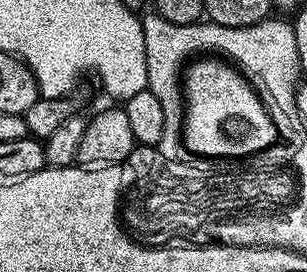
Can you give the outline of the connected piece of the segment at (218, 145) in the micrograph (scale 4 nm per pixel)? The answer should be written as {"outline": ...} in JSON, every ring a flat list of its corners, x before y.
{"outline":[[216,47,196,48,193,50,192,54,187,54,179,58,182,66,187,66,182,72,182,83,179,83,177,89,175,90,175,92,183,95,183,121,182,127,179,129,179,139,182,141,183,147,186,146,189,148,190,151,188,152,191,153,193,157,223,158,222,156,236,156,232,158,243,158,245,156,251,156,252,153,256,152,256,132,264,132,264,128,278,128,278,124,274,119,273,113,271,111,268,113,267,110,264,109,263,102,260,101,261,93,259,91,256,93,255,90,252,89,251,82,253,83,253,81,249,79,249,77,245,75,245,73,241,71,235,63,232,63,232,61,235,60,236,55,227,51,221,52,220,48]]}

